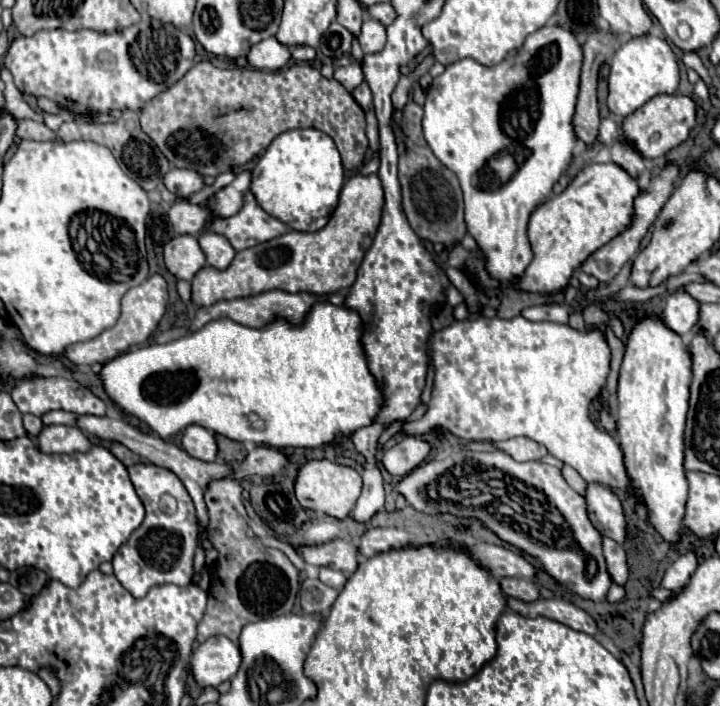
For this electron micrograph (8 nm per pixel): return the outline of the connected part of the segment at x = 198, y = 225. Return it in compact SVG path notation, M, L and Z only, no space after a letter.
M190 202L172 204L168 216L178 234L190 234L190 236L196 236L198 232L202 232L208 220L208 212L202 206L190 204Z

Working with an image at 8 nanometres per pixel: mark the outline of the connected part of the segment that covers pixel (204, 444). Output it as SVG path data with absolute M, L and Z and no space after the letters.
M188 426L182 436L182 446L190 456L200 458L204 462L214 462L218 456L214 436L202 426Z

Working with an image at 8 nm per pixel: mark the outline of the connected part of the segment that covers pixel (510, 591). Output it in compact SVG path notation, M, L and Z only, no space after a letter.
M500 578L500 588L506 596L514 596L524 602L534 602L538 598L536 584L526 578Z

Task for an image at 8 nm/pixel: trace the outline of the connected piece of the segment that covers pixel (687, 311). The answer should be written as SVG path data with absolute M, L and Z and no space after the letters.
M676 290L674 294L670 294L668 302L664 304L662 320L666 322L668 328L678 332L680 336L688 336L698 324L700 318L698 312L700 312L700 302L692 298L688 292Z

